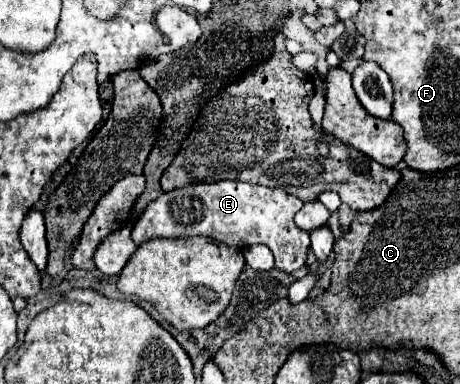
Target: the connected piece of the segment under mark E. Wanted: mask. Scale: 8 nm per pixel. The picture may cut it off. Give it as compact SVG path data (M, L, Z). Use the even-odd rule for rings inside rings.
M231 180L213 184L191 184L171 192L163 192L157 200L153 200L133 226L131 238L137 246L151 238L185 236L205 236L235 248L265 244L273 252L275 268L291 274L305 264L309 250L309 234L299 230L293 222L293 214L299 212L301 206L303 202L297 196L281 188L267 188L261 184Z

